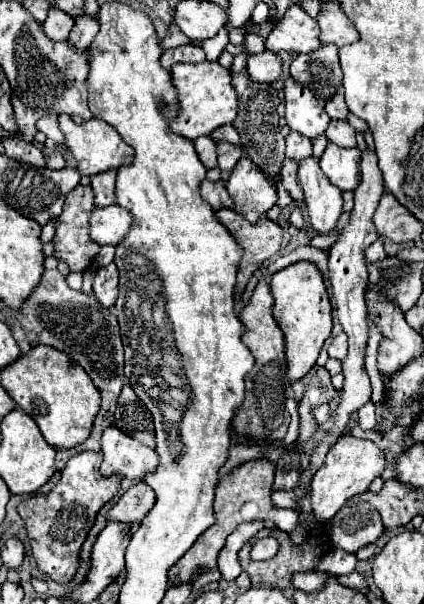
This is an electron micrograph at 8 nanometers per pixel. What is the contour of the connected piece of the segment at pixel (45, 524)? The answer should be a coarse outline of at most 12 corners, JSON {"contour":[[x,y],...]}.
{"contour":[[101,453],[67,461],[47,495],[19,503],[37,567],[69,583],[121,477]]}

